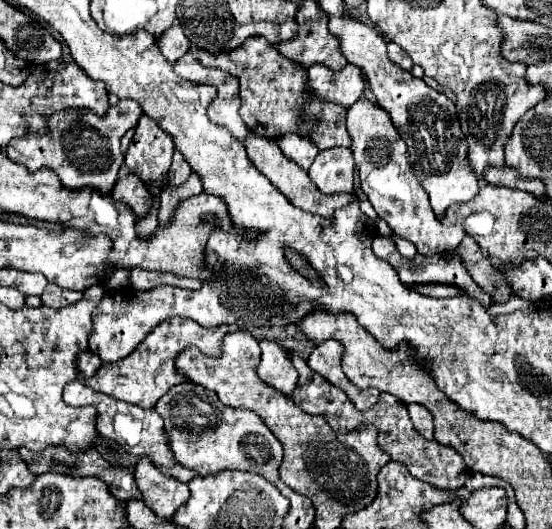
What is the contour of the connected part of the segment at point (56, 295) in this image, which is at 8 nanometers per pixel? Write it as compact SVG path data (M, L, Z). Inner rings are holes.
M49 283L41 295L43 305L47 307L65 307L67 303L77 303L81 299L79 291L65 291L61 287L53 287L53 283Z

